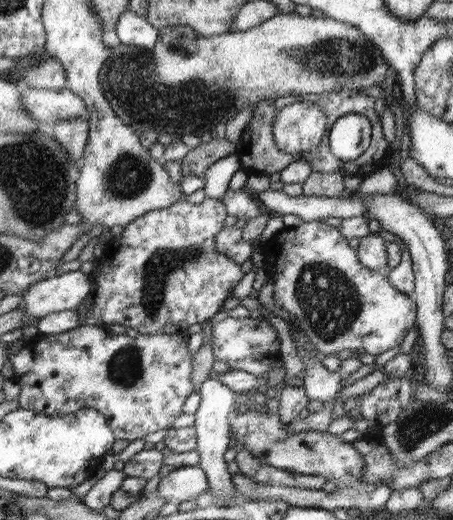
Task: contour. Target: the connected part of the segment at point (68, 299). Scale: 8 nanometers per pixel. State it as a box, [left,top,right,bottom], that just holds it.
[18,269,91,318]

